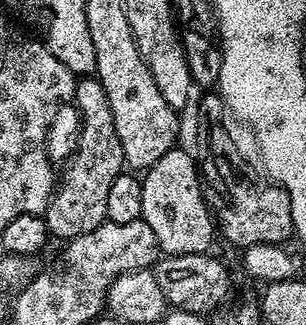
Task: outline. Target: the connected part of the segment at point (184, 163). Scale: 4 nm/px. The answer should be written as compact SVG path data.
M182 146L171 148L160 162L156 162L151 168L145 169L142 181L142 218L152 226L152 234L156 234L156 242L159 249L168 256L183 256L184 254L209 253L216 240L216 221L206 202L206 196L202 193L202 177L198 174L198 166L195 157Z

